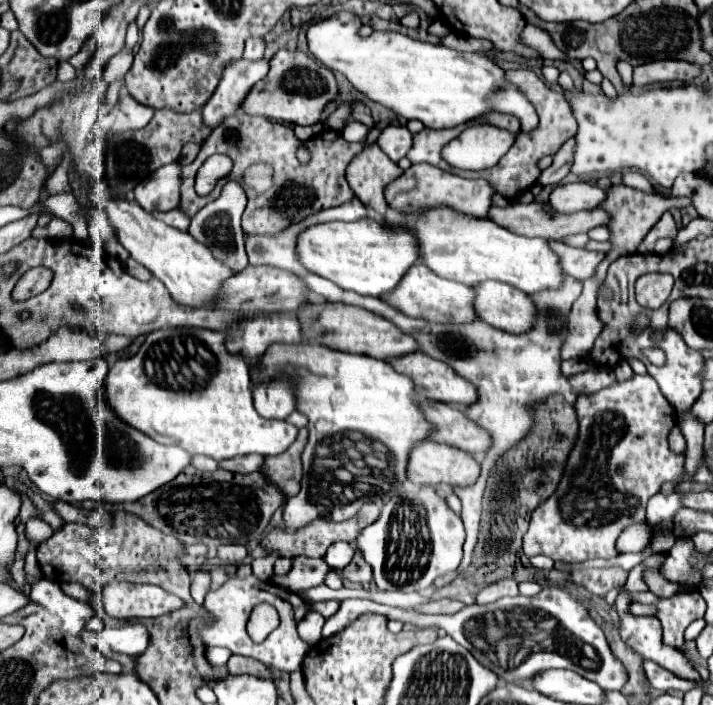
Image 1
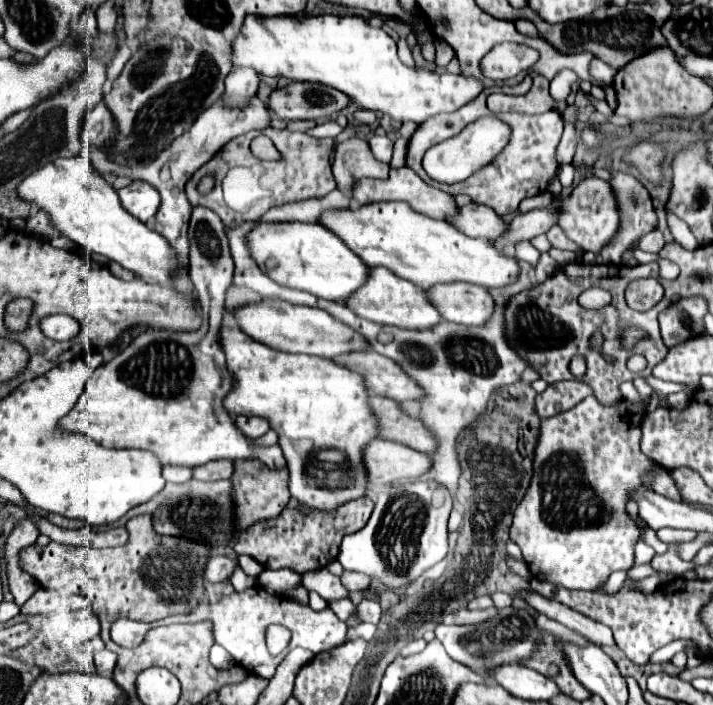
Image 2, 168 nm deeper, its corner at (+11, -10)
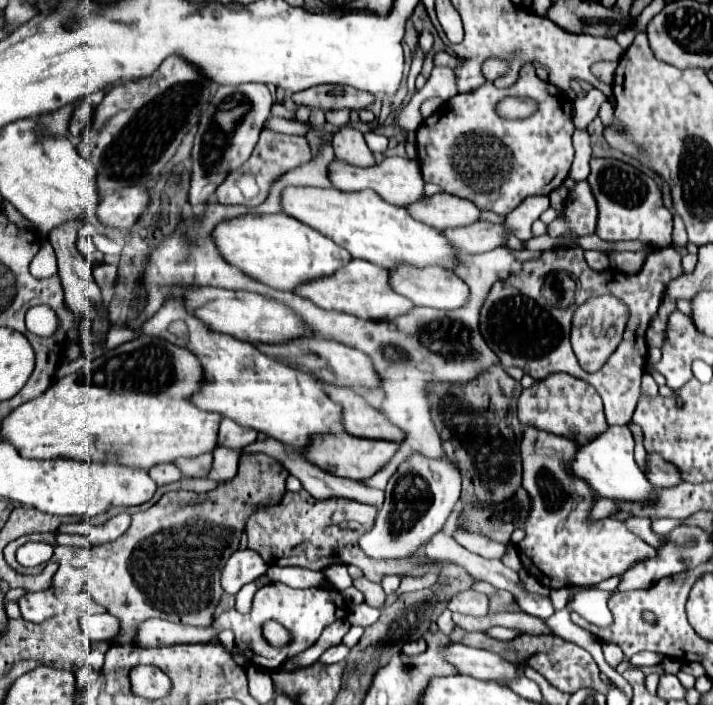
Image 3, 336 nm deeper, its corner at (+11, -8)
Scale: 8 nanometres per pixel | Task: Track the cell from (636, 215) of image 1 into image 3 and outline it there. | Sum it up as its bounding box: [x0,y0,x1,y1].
[547,182,597,236]

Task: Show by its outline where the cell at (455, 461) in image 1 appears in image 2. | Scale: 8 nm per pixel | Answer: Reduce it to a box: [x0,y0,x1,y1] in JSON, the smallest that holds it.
[363,440,431,484]

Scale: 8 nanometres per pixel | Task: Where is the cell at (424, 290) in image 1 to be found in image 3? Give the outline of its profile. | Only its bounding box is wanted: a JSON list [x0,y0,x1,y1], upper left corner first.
[295,258,413,320]

